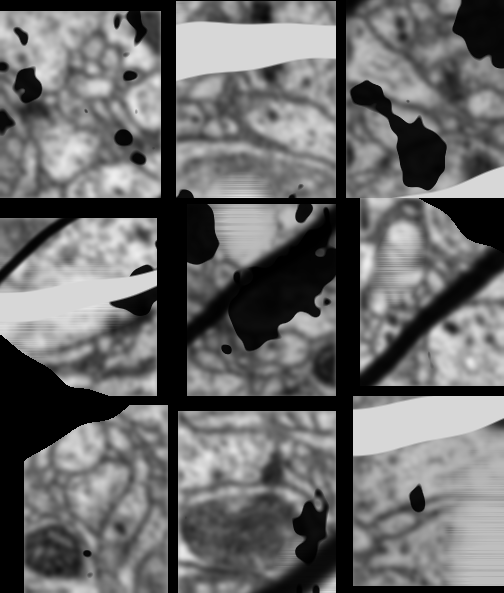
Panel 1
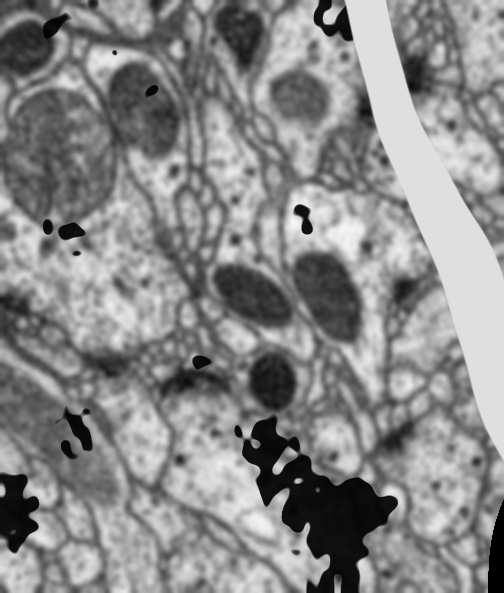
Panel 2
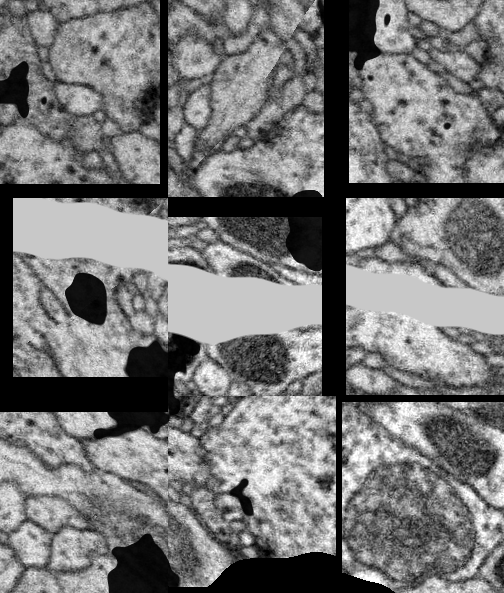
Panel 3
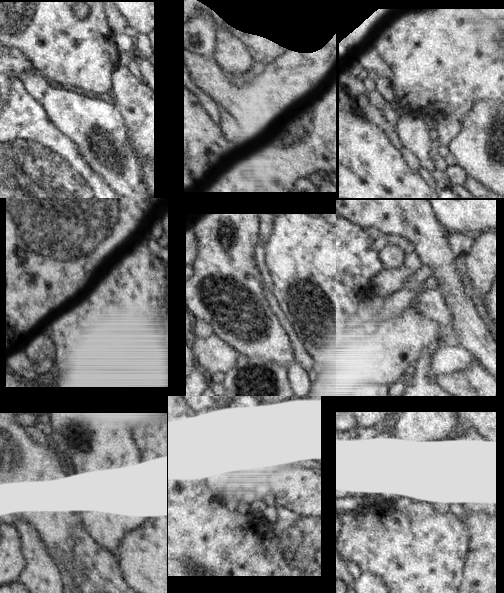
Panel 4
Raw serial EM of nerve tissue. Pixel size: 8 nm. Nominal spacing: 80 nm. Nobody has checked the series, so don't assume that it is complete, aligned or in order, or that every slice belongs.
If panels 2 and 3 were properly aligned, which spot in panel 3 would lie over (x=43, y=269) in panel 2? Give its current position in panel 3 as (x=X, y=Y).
(x=298, y=523)

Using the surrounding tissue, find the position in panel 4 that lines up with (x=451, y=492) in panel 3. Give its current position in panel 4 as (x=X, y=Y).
(x=60, y=160)

